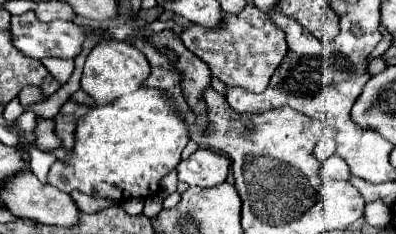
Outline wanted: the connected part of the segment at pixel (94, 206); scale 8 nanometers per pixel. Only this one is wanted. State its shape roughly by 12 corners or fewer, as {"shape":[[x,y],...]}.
{"shape":[[72,191],[70,197],[82,213],[96,213],[118,201],[108,197],[92,197],[82,191]]}

